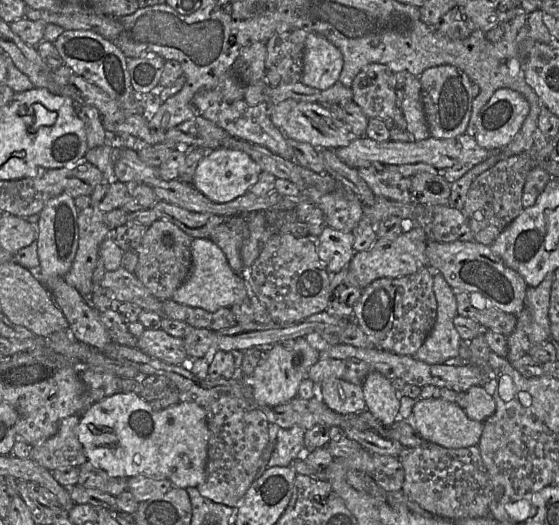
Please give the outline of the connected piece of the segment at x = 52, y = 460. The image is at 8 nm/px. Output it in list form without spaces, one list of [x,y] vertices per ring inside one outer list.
[[[80,415],[63,419],[54,436],[31,447],[30,458],[49,471],[81,466],[87,457],[77,435],[79,422]]]

